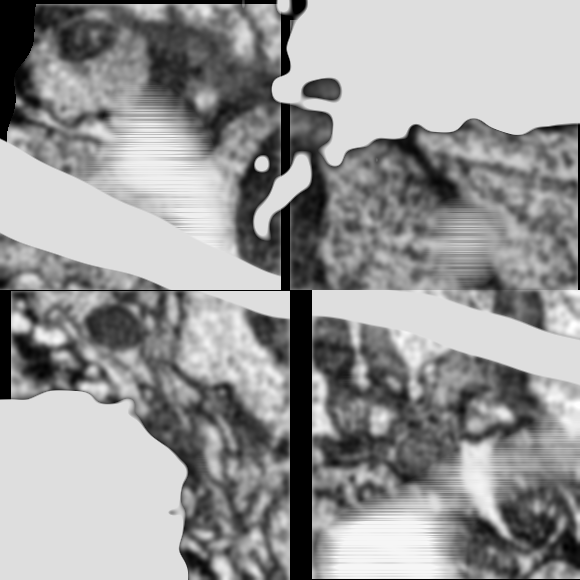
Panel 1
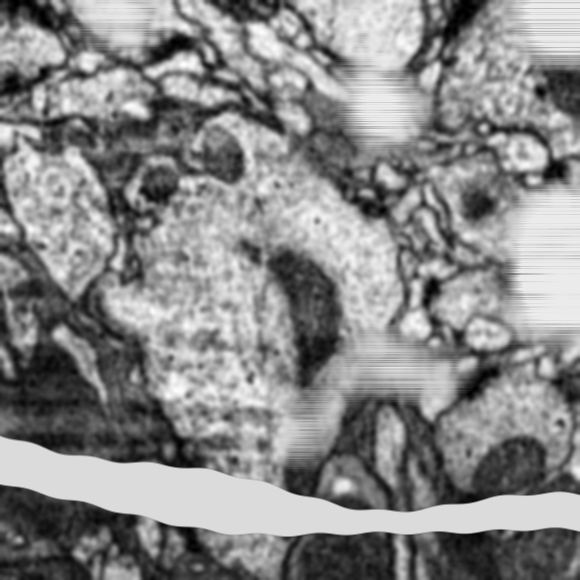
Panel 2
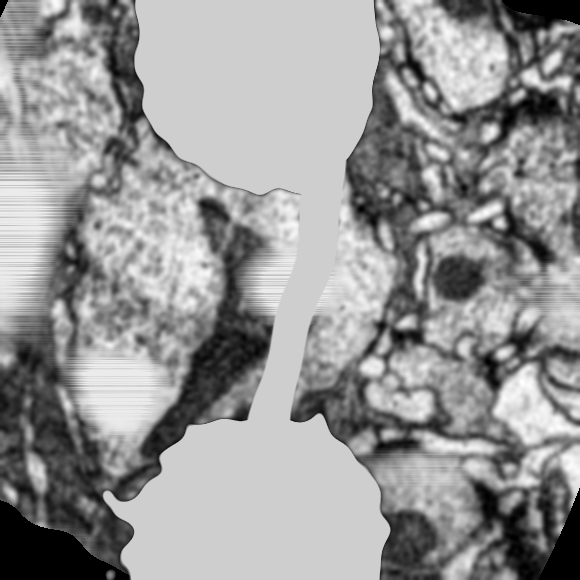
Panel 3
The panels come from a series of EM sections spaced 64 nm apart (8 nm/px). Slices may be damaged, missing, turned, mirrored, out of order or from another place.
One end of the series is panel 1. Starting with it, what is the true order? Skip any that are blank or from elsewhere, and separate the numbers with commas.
1, 3, 2

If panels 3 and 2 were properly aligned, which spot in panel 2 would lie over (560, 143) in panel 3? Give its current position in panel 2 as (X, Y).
(505, 25)

